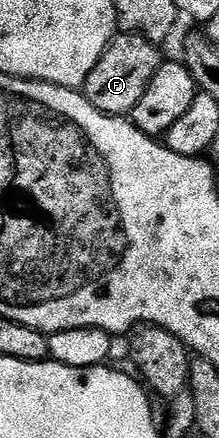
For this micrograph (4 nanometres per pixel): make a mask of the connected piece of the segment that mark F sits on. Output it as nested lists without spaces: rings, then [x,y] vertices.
[[[119,32],[111,41],[110,46],[100,55],[100,63],[92,67],[92,75],[88,75],[84,86],[84,95],[92,107],[102,113],[109,113],[112,117],[129,115],[140,103],[144,91],[148,91],[148,83],[162,66],[163,54],[158,54],[159,46],[138,33]]]

